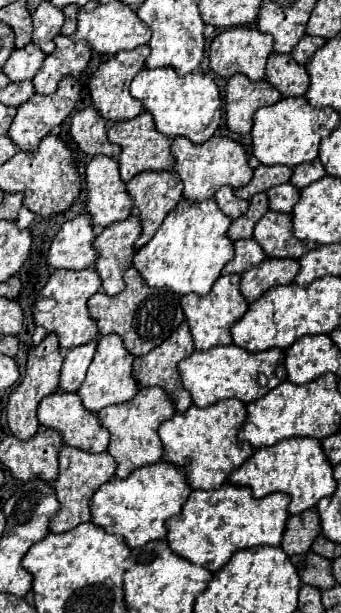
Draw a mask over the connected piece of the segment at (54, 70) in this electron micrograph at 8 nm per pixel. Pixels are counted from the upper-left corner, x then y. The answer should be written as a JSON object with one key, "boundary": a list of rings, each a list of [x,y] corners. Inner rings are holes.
{"boundary":[[[56,35],[54,45],[56,45],[54,53],[44,59],[40,71],[32,79],[34,89],[40,95],[54,93],[62,77],[78,75],[92,57],[92,53],[88,51],[88,47],[84,47],[84,43],[72,43],[70,37],[64,35]]]}

